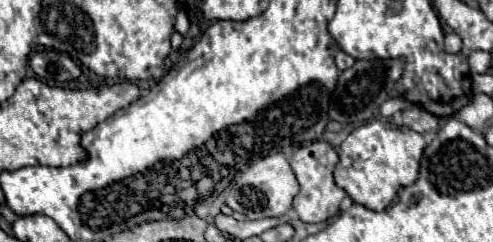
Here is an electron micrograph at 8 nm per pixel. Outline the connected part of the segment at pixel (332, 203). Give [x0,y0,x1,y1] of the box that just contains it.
[290,142,346,222]

